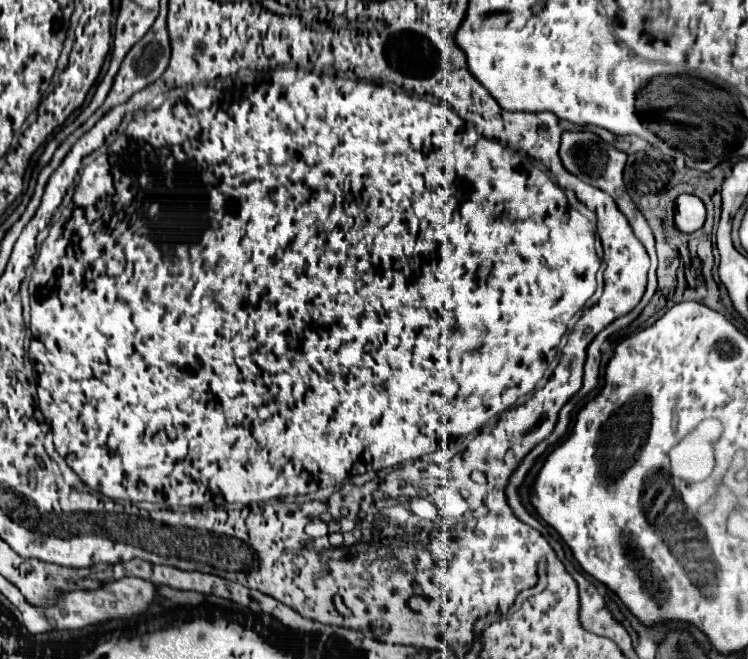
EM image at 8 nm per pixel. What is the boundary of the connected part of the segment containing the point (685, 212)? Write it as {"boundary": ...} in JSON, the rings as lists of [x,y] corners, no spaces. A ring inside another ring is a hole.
{"boundary":[[[680,194],[676,198],[676,212],[674,222],[682,232],[696,232],[702,228],[706,220],[704,202],[694,194]]]}

